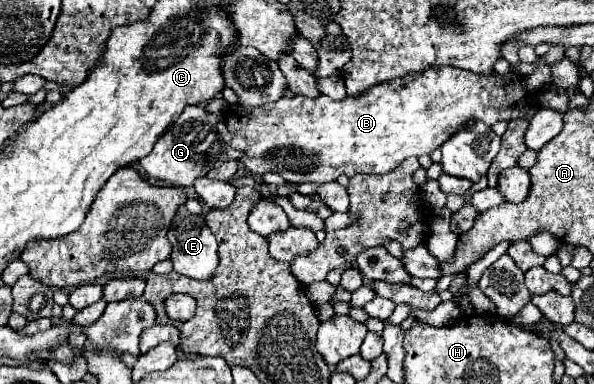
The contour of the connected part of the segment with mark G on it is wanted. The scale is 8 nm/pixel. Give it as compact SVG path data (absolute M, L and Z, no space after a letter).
M188 105L182 115L178 117L172 127L156 141L150 155L140 159L140 167L144 169L146 177L156 183L176 185L176 187L190 187L194 179L204 177L210 169L220 167L230 159L238 159L240 153L230 147L230 133L220 117L210 115L200 105Z

